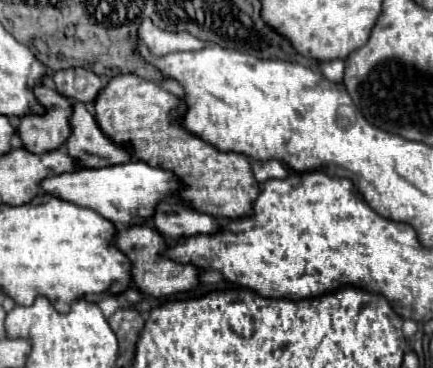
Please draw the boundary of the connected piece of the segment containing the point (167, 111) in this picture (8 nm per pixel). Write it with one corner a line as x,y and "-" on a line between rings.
117,75
99,93
95,101
95,111
97,111
95,119
109,139
113,139
115,143
131,143
135,159
145,161
151,167
173,171
187,185
185,189
179,191
181,199
187,199
197,211
219,217
219,219
239,219
239,217
253,215
253,203
261,193
261,185
257,183
251,171
249,157
239,155
239,153
223,153
215,149
211,143
203,141
201,137
189,133
183,127
183,115
187,111
185,99
175,97
173,93
161,89
157,83
151,83
137,75

